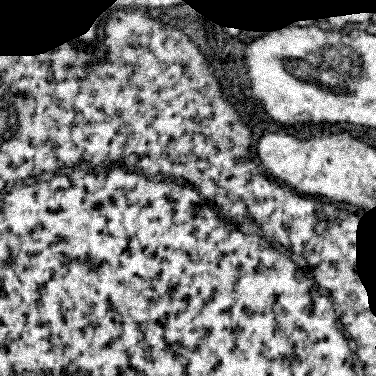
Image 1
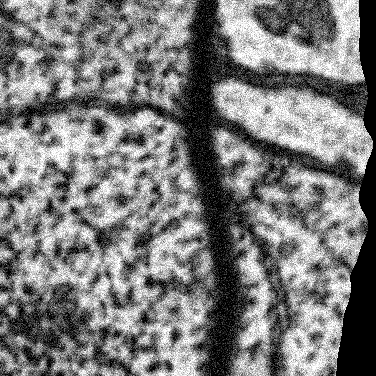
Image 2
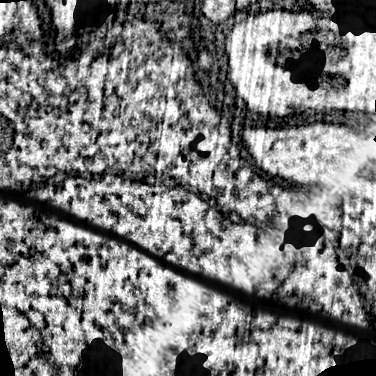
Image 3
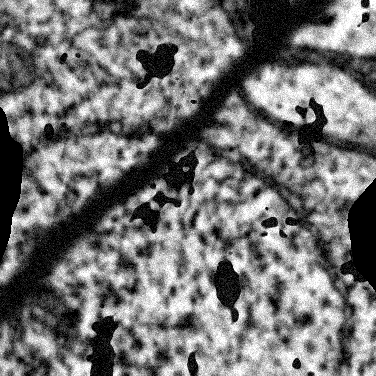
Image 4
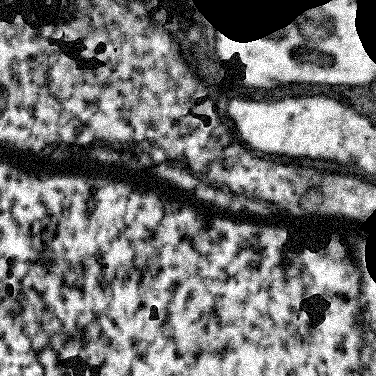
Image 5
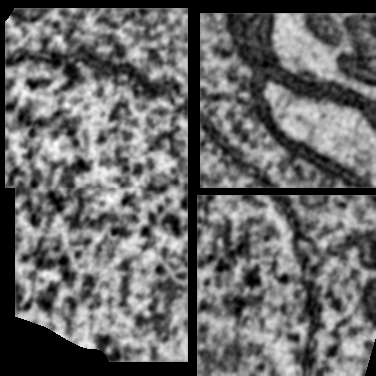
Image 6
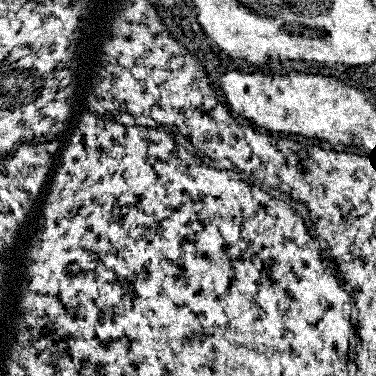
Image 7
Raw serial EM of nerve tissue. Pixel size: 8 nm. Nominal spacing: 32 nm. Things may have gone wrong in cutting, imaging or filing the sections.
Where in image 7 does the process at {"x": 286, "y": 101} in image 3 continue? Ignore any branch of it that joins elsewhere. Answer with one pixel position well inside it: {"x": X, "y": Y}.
{"x": 257, "y": 12}

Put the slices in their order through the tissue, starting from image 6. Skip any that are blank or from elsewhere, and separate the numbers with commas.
6, 5, 3, 7, 4, 1, 2

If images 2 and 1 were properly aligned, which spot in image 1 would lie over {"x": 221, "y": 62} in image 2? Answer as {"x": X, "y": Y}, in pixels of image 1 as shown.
{"x": 263, "y": 118}

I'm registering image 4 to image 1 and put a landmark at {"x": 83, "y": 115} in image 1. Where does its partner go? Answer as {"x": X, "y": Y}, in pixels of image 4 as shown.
{"x": 107, "y": 72}

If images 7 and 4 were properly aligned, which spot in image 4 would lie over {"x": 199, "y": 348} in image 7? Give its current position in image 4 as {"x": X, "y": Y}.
{"x": 195, "y": 335}

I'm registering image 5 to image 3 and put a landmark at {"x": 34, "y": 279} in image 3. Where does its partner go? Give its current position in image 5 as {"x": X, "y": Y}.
{"x": 14, "y": 239}

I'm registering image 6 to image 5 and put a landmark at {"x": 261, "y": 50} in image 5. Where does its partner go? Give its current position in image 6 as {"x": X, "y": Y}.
{"x": 313, "y": 50}

